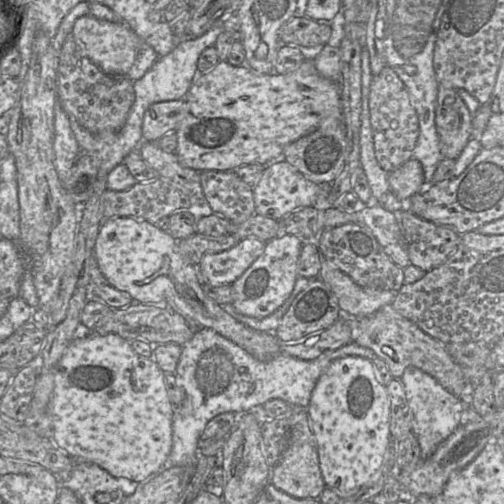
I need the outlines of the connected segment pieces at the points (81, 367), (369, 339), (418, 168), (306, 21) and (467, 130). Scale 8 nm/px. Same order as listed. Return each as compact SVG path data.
M110 333L75 337L55 374L54 390L49 403L52 420L52 441L74 460L97 464L115 478L141 483L159 472L167 462L173 446L173 415L175 405L169 400L165 373L153 358L137 354L132 344Z
M386 305L371 315L347 319L352 328L352 342L371 349L387 365L391 375L399 379L405 368L414 366L435 378L448 392L460 399L469 398L469 385L458 365L441 342L422 331L415 323Z
M412 157L389 172L388 179L390 191L403 202L407 202L425 188L422 164Z
M292 17L278 31L280 43L296 47L324 46L331 37L329 22L307 17Z
M439 85L435 108L435 125L443 158L457 159L473 137L473 115L457 90Z

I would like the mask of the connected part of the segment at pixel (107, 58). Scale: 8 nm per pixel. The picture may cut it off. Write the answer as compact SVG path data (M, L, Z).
M91 15L79 17L74 22L71 36L91 62L103 73L112 77L126 77L143 42L126 23L112 23L96 19Z

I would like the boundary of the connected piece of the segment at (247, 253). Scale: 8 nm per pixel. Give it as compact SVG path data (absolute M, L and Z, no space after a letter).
M246 238L228 250L205 254L197 267L202 282L215 287L231 286L263 253L265 245L258 238Z

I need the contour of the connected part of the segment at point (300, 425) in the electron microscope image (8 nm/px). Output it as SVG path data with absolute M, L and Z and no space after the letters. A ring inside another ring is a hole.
M307 409L290 413L289 442L274 467L271 483L277 489L298 499L319 499L326 487L319 466L316 438L310 427Z

